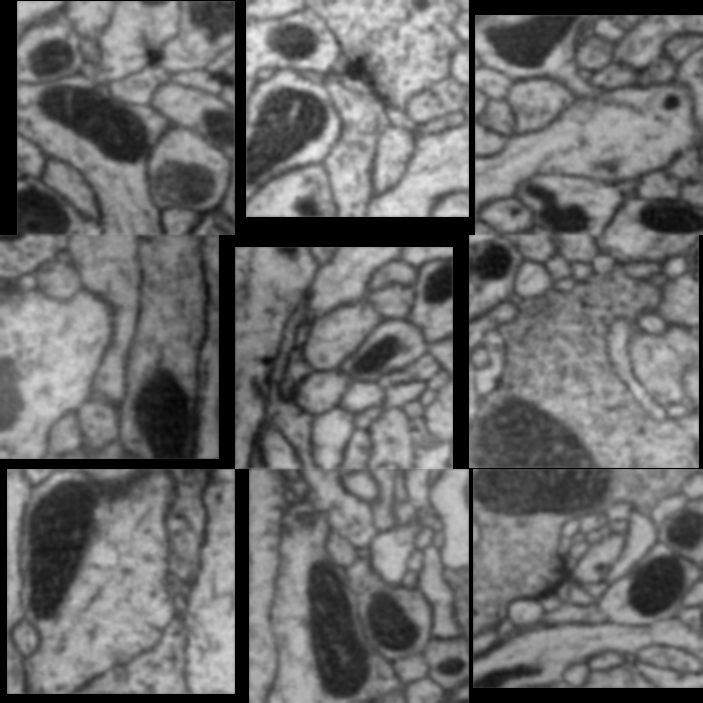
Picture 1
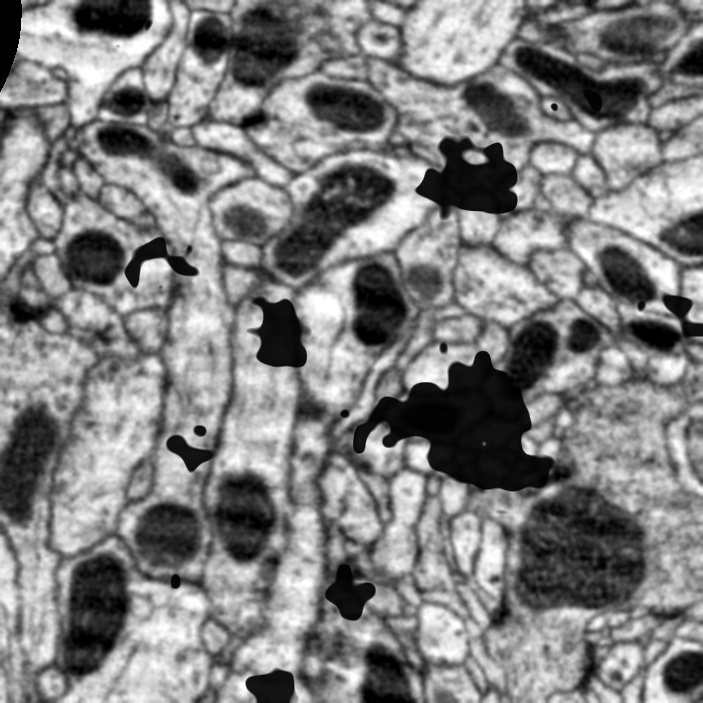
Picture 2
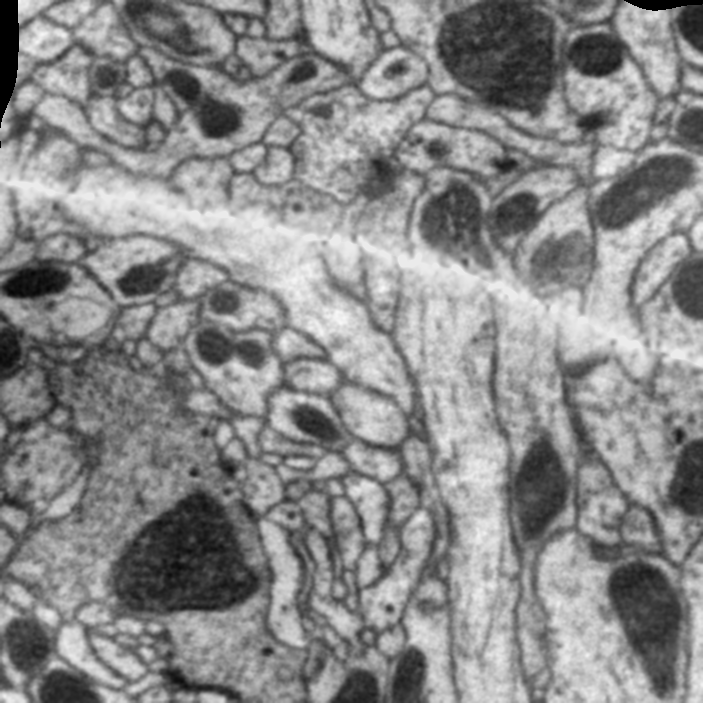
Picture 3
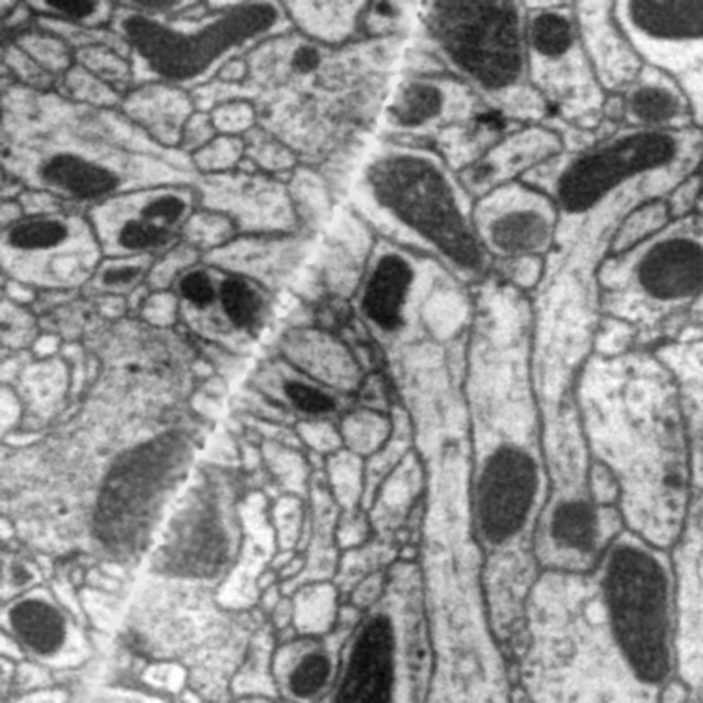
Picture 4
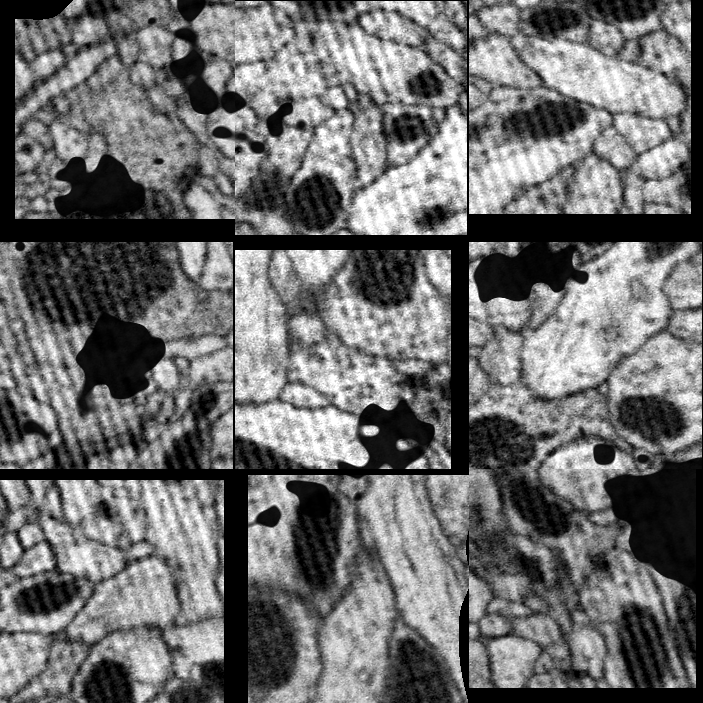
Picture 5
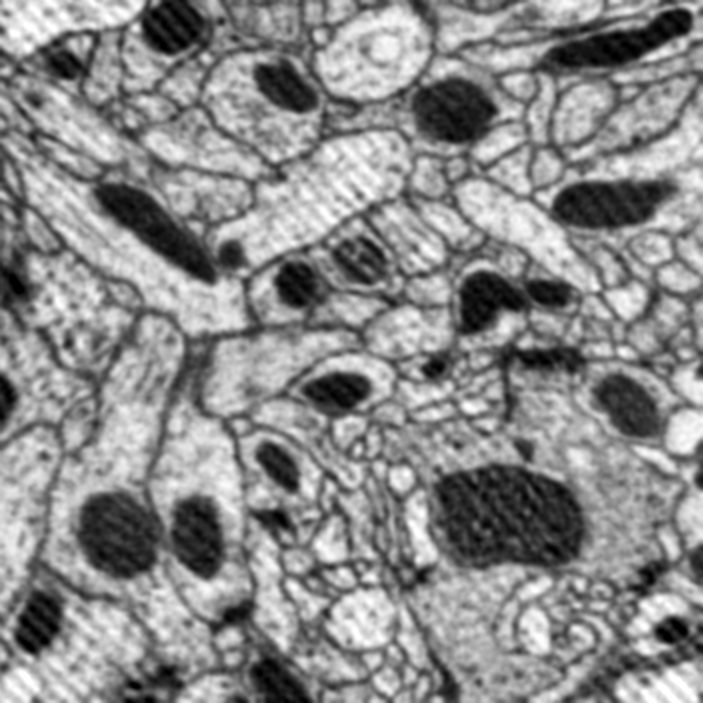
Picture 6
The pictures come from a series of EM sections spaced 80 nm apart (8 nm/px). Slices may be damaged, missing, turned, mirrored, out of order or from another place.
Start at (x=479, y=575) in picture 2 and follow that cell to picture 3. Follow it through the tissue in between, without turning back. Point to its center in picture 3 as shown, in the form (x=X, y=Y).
(x=283, y=622)

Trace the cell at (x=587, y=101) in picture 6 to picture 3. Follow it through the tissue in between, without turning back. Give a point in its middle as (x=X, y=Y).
(x=205, y=179)

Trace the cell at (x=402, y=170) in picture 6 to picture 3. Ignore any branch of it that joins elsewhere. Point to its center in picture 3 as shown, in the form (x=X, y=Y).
(x=448, y=224)

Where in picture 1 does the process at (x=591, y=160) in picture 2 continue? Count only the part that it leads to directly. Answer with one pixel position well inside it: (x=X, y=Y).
(x=500, y=117)

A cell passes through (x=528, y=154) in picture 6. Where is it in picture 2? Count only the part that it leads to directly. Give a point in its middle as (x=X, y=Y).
(x=569, y=197)

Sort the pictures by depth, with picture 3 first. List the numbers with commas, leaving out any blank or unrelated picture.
3, 1, 4, 2, 5, 6

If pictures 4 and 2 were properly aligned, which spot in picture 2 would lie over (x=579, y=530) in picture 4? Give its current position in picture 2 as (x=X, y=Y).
(x=163, y=532)

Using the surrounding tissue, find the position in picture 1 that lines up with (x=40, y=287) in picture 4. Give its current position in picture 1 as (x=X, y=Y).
(x=651, y=256)

